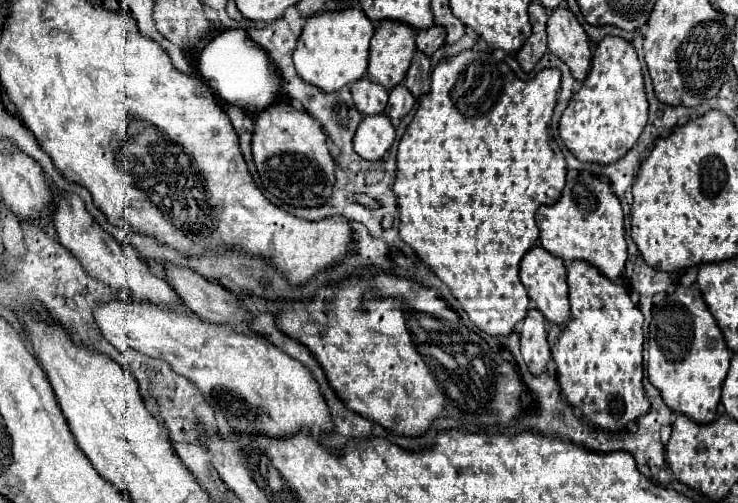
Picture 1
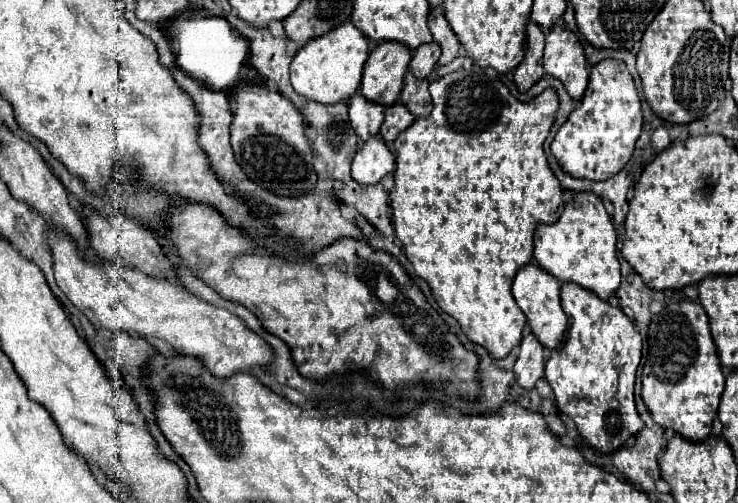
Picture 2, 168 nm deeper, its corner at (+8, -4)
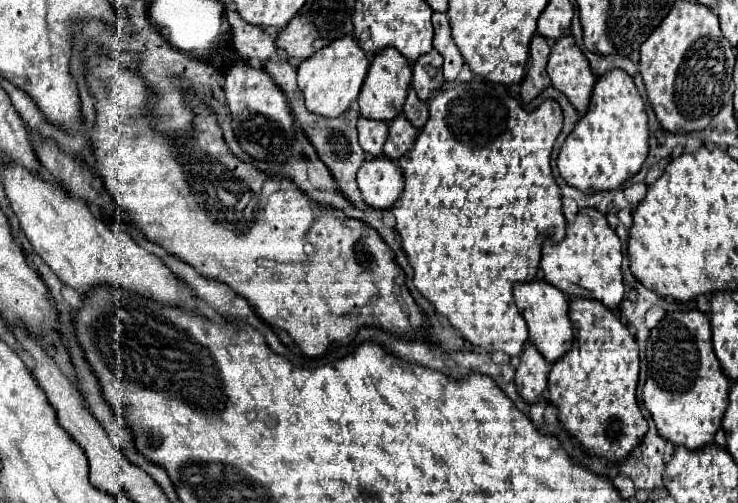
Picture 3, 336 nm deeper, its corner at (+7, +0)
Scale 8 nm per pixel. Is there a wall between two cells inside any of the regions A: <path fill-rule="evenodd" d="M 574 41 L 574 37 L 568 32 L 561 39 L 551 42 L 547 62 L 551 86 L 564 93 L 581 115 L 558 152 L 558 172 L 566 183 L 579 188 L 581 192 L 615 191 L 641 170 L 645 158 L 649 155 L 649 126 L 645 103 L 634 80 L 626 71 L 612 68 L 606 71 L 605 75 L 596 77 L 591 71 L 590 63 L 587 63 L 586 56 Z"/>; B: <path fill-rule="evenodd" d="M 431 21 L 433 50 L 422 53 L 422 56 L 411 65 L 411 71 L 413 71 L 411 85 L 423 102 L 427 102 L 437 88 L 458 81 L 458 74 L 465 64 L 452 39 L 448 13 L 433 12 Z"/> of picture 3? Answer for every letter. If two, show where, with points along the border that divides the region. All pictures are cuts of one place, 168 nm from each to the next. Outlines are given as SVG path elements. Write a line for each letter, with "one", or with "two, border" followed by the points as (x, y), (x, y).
A: two, border (597, 77), (593, 83), (588, 105), (581, 115)
B: two, border (433, 49), (442, 58), (442, 75), (446, 83)

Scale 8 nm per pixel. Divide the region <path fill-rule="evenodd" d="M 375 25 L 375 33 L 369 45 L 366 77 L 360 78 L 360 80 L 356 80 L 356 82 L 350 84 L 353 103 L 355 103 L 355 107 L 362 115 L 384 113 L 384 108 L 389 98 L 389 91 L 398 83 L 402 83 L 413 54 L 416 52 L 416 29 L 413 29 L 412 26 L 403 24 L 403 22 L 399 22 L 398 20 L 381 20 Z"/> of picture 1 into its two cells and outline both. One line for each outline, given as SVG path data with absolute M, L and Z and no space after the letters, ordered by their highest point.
M381 20L375 25L366 77L391 90L404 80L416 52L416 29L398 20Z
M364 77L350 84L353 103L362 115L384 113L389 91L374 80Z

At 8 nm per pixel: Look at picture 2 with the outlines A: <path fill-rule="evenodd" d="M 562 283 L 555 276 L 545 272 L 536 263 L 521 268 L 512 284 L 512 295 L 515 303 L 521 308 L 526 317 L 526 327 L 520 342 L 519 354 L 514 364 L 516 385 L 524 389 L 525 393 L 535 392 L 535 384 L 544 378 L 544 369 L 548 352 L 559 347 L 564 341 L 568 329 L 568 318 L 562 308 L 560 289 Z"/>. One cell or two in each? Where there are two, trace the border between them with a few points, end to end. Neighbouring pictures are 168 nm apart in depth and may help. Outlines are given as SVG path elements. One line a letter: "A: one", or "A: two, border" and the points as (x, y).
A: two, border (527, 330), (538, 341), (547, 352)

